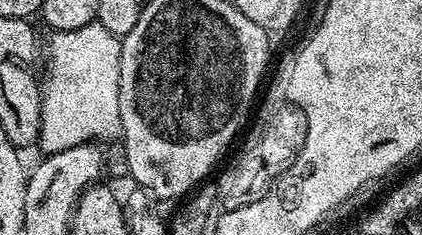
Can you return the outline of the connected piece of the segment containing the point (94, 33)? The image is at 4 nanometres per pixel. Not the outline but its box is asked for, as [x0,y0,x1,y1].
[38,19,122,155]

